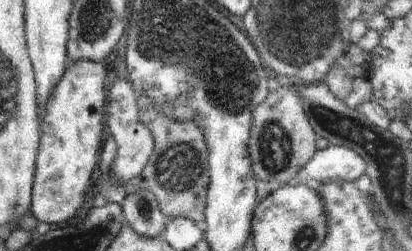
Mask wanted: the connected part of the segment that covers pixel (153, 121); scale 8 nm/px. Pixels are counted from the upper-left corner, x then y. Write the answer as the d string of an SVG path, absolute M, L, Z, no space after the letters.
M138 93L137 105L140 122L151 132L154 150L142 169L145 187L157 198L160 210L170 219L186 218L203 226L205 199L209 185L207 147L201 129L195 123L179 122L168 118L144 93Z

